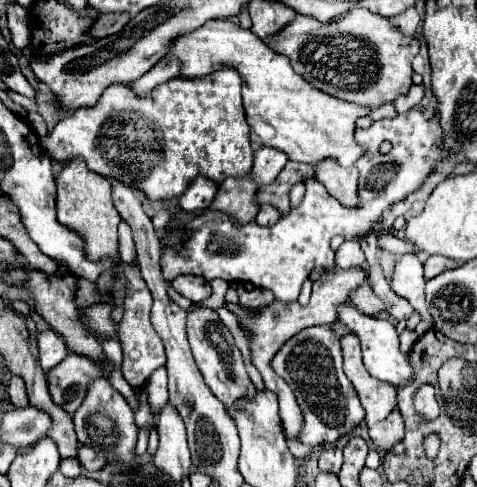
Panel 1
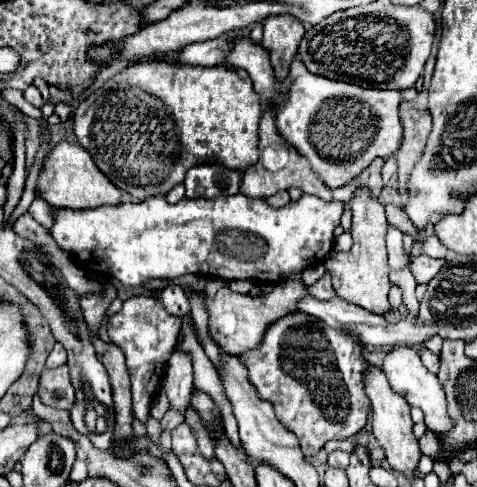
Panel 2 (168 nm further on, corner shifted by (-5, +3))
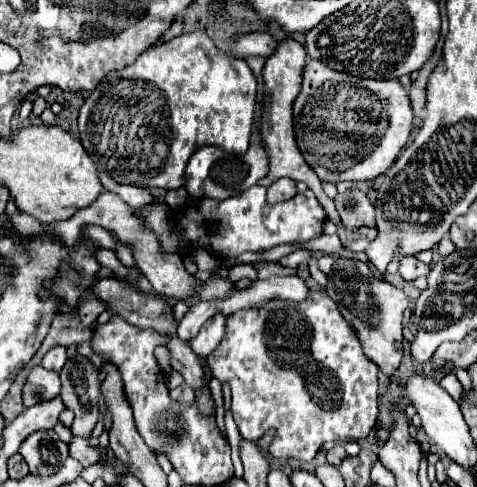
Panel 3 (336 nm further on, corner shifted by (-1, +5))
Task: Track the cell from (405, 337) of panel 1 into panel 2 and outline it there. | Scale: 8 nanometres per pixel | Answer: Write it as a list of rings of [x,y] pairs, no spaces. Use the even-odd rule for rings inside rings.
[[[368,186],[356,188],[352,200],[348,202],[352,208],[352,238],[354,238],[354,246],[346,252],[346,254],[330,254],[324,260],[326,270],[332,274],[332,284],[334,290],[338,292],[340,298],[358,304],[374,314],[386,314],[390,310],[388,304],[388,290],[390,290],[390,282],[388,282],[388,258],[386,258],[386,230],[388,230],[388,220],[386,220],[386,212],[384,206],[378,202],[378,198],[372,196]]]

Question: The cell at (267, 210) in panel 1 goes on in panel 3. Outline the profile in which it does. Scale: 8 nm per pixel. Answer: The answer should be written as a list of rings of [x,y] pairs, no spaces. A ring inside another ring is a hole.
[[[282,178],[268,188],[268,202],[270,204],[280,204],[280,202],[286,202],[294,196],[296,196],[296,182],[292,182],[288,178]]]

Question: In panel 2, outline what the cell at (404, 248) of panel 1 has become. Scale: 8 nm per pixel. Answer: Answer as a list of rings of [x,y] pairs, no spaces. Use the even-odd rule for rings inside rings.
[[[426,236],[424,240],[420,240],[420,250],[432,258],[442,258],[446,256],[446,248],[440,244],[440,240],[436,236]]]

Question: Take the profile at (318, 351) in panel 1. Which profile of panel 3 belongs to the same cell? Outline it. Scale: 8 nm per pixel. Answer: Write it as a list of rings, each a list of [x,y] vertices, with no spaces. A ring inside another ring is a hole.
[[[310,290],[308,292],[308,298],[304,302],[288,302],[288,300],[272,300],[268,302],[268,306],[262,306],[260,310],[238,310],[234,314],[230,314],[226,318],[226,334],[220,342],[220,346],[216,346],[216,350],[212,354],[208,354],[206,358],[212,374],[230,384],[232,388],[232,416],[234,416],[234,422],[236,426],[240,428],[240,434],[246,438],[246,440],[252,440],[252,442],[258,442],[264,432],[268,430],[276,430],[272,442],[270,442],[270,456],[274,458],[296,458],[296,460],[302,460],[302,462],[310,462],[322,444],[326,442],[346,442],[346,440],[362,440],[366,438],[372,428],[376,426],[376,418],[378,418],[378,368],[368,362],[362,346],[360,346],[360,340],[358,336],[354,334],[354,330],[350,328],[350,324],[342,318],[336,302],[322,290]]]

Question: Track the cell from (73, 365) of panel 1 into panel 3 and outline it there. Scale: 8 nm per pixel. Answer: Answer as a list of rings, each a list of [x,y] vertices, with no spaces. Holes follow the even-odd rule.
[[[34,366],[26,378],[26,384],[22,388],[22,400],[24,406],[34,406],[46,400],[52,400],[60,392],[60,378],[58,372],[46,370],[42,366]]]

